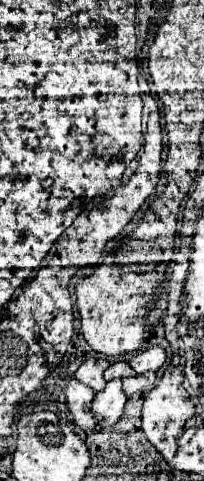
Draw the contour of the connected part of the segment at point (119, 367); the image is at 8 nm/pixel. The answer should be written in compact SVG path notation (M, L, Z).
M127 362L112 363L107 370L105 370L105 380L115 380L134 377L136 372L129 366Z

